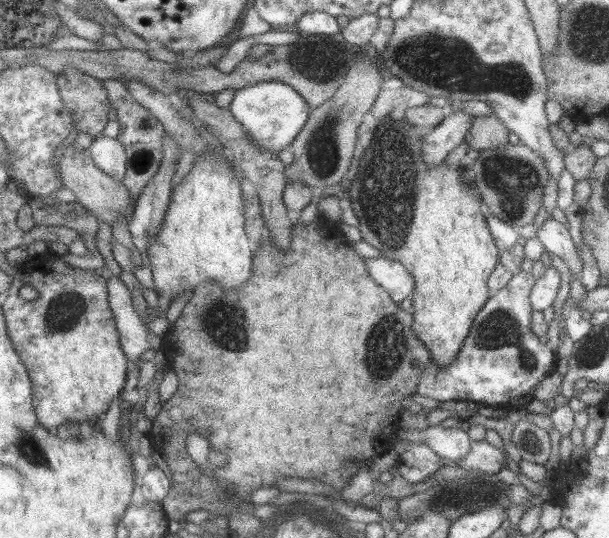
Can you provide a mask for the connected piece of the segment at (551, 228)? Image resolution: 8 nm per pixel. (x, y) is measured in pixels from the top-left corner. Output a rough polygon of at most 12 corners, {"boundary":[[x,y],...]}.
{"boundary":[[550,217],[536,231],[544,251],[563,260],[570,274],[583,262],[567,227]]}

